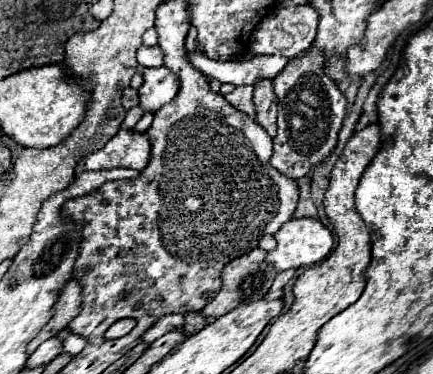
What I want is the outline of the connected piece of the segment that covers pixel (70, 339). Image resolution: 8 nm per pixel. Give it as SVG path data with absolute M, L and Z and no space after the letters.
M62 329L56 337L62 341L64 353L70 353L70 355L78 355L78 351L84 349L84 345L86 345L86 339L76 335L76 333L72 333L70 329Z

